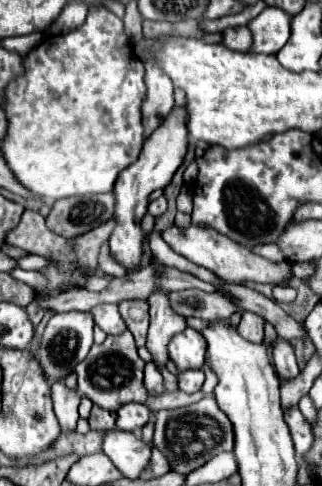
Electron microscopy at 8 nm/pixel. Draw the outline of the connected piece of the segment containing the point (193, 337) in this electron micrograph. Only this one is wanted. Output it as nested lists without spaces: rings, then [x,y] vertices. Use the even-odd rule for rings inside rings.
[[[187,328],[185,332],[177,334],[169,344],[169,358],[177,366],[177,370],[191,370],[201,368],[205,362],[205,338],[193,330]]]

